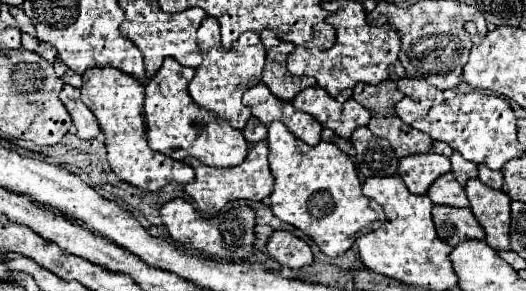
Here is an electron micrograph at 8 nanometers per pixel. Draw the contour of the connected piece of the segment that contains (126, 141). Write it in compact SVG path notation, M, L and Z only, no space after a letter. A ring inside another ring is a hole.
M92 67L84 75L82 101L96 115L102 133L106 135L108 161L112 171L126 183L142 187L146 191L158 191L166 183L190 183L194 179L194 169L182 161L174 161L158 151L152 151L146 141L146 127L142 117L144 85L132 75L126 75L112 67Z

